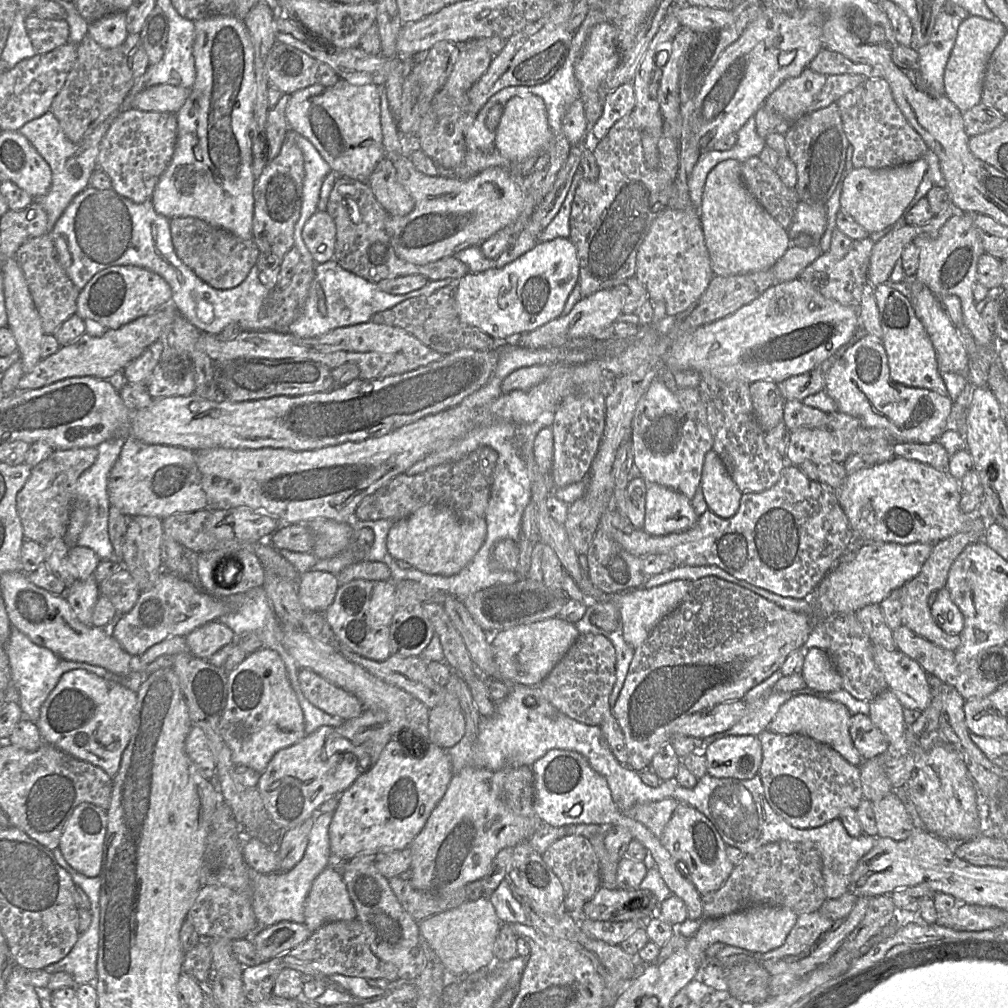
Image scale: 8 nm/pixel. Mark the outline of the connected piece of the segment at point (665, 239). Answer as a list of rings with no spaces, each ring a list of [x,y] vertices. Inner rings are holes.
[[[668,207],[654,219],[638,250],[635,275],[613,288],[623,295],[624,314],[633,313],[646,298],[650,298],[663,301],[667,315],[675,316],[699,299],[713,277],[699,213],[694,207]]]

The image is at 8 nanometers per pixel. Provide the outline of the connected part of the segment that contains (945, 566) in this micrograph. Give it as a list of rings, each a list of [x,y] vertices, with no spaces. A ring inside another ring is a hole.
[[[976,516],[976,522],[971,530],[956,533],[949,538],[936,543],[920,572],[903,586],[894,590],[894,592],[898,594],[901,602],[902,625],[908,627],[917,636],[922,637],[932,644],[948,651],[955,651],[958,648],[960,645],[959,635],[948,635],[934,623],[927,600],[930,594],[937,592],[945,586],[950,567],[957,556],[968,545],[981,542],[983,540],[987,525],[987,522],[982,520],[979,516]]]

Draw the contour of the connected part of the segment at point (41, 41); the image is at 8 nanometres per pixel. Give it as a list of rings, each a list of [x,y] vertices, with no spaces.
[[[36,15],[25,18],[28,36],[36,54],[46,54],[69,40],[69,25],[65,20],[44,19]]]

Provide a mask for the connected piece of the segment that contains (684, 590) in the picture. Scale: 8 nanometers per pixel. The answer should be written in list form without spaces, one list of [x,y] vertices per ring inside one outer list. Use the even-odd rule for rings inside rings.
[[[587,576],[576,582],[585,595],[595,600],[612,599],[616,602],[623,625],[623,637],[633,649],[641,646],[656,624],[682,602],[691,588],[691,583],[689,580],[674,580],[649,589],[639,587],[617,594],[607,594],[598,589]]]

